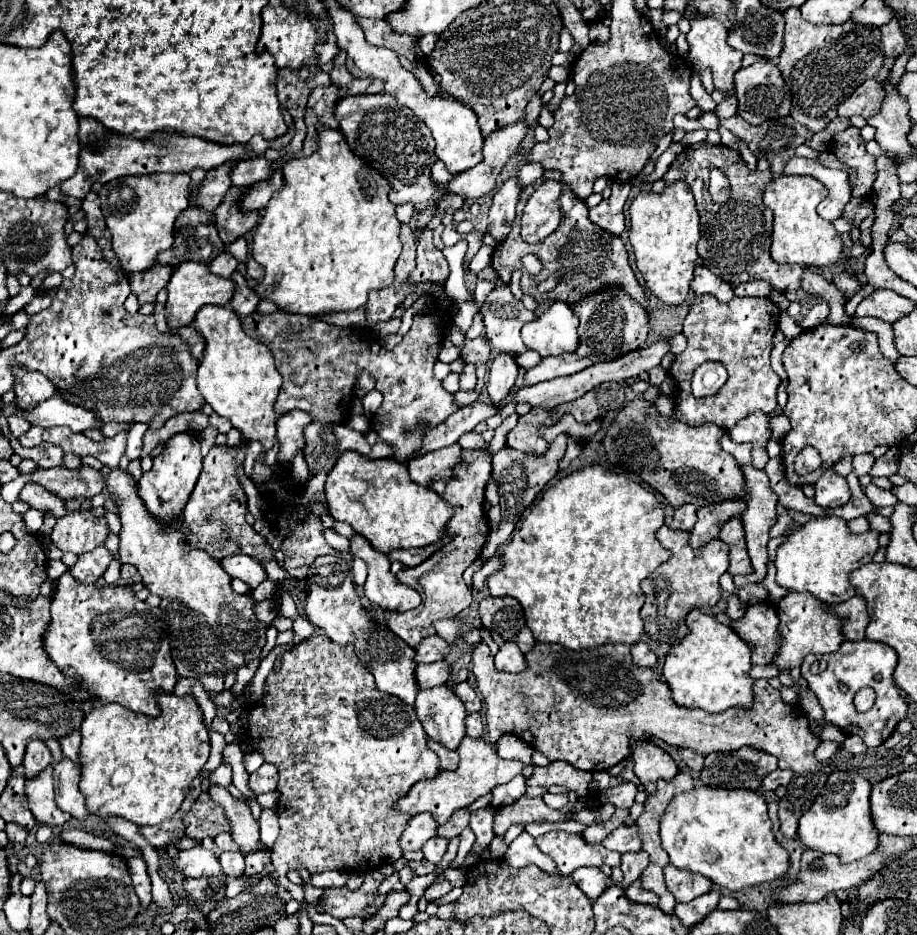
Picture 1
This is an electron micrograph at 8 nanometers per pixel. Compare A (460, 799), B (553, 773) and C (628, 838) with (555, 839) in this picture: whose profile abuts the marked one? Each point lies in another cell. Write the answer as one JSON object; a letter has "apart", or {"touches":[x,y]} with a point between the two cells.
{"A":"apart","B":"apart","C":{"touches":[610,848]}}

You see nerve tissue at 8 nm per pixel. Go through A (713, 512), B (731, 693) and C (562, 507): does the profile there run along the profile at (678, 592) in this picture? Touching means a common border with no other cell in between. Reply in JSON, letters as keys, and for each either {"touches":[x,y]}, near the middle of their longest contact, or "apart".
{"A":{"touches":[698,547]},"B":{"touches":[686,624]},"C":{"touches":[650,574]}}

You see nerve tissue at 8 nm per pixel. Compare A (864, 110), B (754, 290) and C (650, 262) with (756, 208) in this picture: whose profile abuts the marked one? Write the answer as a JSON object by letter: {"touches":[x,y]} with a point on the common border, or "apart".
{"A":"apart","B":{"touches":[756,278]},"C":{"touches":[697,212]}}

